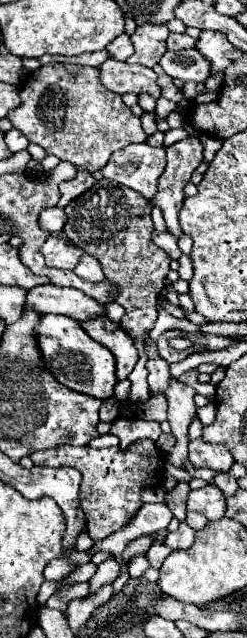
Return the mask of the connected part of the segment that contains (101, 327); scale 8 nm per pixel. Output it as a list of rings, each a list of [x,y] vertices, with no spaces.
[[[93,318],[93,322],[83,322],[83,328],[95,342],[103,344],[113,352],[113,356],[117,358],[117,378],[127,380],[139,360],[139,352],[133,346],[133,340],[129,340],[121,326],[111,322],[109,318]]]

